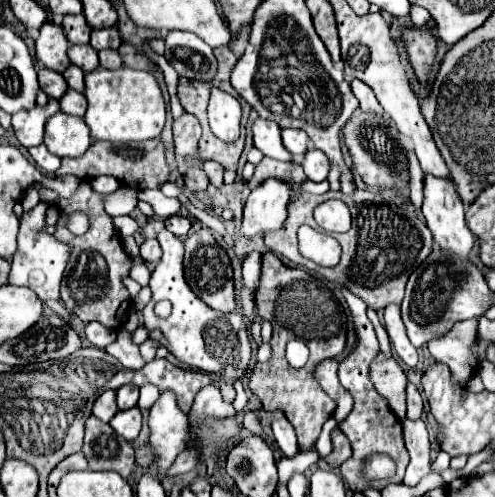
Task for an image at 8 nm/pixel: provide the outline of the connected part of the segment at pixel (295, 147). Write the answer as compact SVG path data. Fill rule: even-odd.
M283 129L281 131L281 139L285 149L293 155L293 157L301 157L307 149L307 133L303 133L303 129Z

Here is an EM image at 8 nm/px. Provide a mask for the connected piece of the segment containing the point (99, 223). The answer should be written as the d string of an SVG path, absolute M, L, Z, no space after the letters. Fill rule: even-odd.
M87 181L81 183L81 187L77 189L77 193L73 197L55 199L55 205L59 209L59 221L55 225L53 235L59 241L73 247L71 261L69 261L69 265L63 273L63 281L61 281L61 299L63 299L65 307L85 323L97 321L97 323L105 325L107 329L117 331L123 325L123 317L125 317L127 309L131 307L131 297L129 297L127 287L123 285L123 279L129 275L133 265L139 265L143 261L141 261L141 257L133 259L123 249L121 239L119 239L113 223L111 223L111 217L103 209L101 199L103 197L99 193L95 193ZM73 211L87 213L87 217L91 221L89 231L81 237L75 237L65 229L65 219Z

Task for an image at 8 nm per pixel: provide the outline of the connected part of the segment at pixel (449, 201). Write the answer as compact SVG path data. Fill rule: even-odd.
M425 175L425 199L423 199L423 215L427 221L427 227L433 233L433 241L441 247L441 251L447 251L457 257L467 257L475 239L471 231L465 225L465 205L461 203L455 185L451 179L439 179Z

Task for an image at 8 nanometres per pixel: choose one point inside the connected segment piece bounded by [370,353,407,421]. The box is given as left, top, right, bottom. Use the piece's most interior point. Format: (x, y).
(388, 378)

